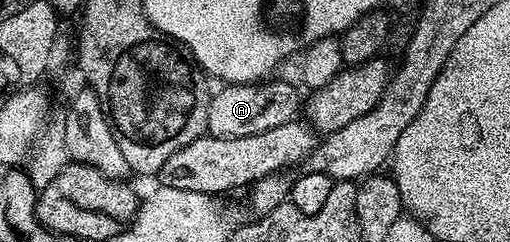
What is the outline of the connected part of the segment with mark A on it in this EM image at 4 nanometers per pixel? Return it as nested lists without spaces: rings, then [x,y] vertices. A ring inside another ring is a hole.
[[[259,82],[256,84],[226,84],[219,92],[215,91],[210,98],[210,110],[206,123],[209,135],[223,136],[224,138],[240,138],[252,134],[264,134],[264,130],[272,130],[281,124],[295,119],[300,112],[298,92],[290,84],[270,84],[274,82]]]

